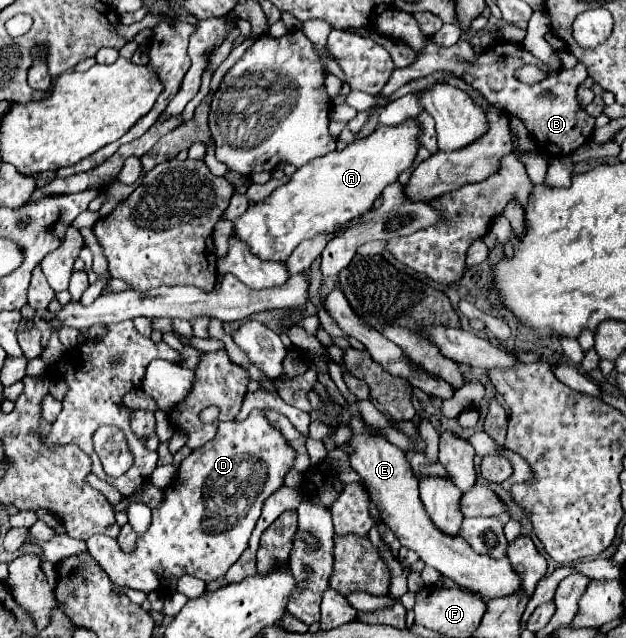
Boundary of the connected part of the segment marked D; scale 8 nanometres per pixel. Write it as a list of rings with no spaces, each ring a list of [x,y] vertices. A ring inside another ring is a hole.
[[[253,409],[245,421],[225,421],[218,424],[217,435],[205,443],[201,449],[195,449],[187,459],[183,459],[177,479],[165,489],[165,501],[159,509],[153,511],[151,527],[145,535],[139,535],[137,547],[133,553],[123,553],[113,537],[93,535],[87,539],[87,549],[93,559],[111,575],[119,575],[129,567],[129,577],[109,577],[119,587],[139,589],[143,593],[159,591],[173,593],[177,577],[189,573],[203,581],[213,581],[223,577],[229,567],[241,557],[247,549],[251,531],[261,515],[263,501],[283,485],[283,477],[293,469],[297,451],[285,441],[279,429],[269,425],[265,409]]]

